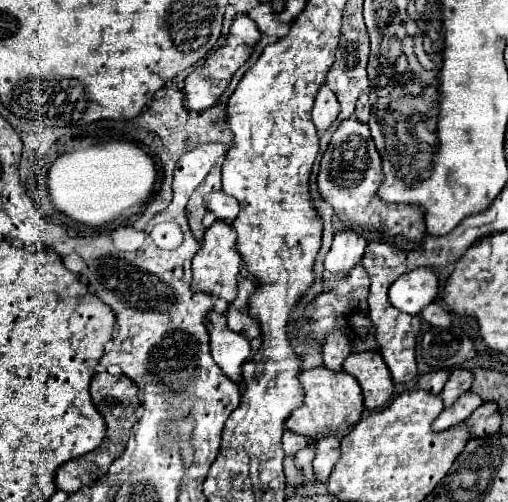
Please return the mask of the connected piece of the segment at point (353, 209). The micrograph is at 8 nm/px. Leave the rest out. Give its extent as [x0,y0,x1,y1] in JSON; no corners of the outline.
[318,121,424,245]

